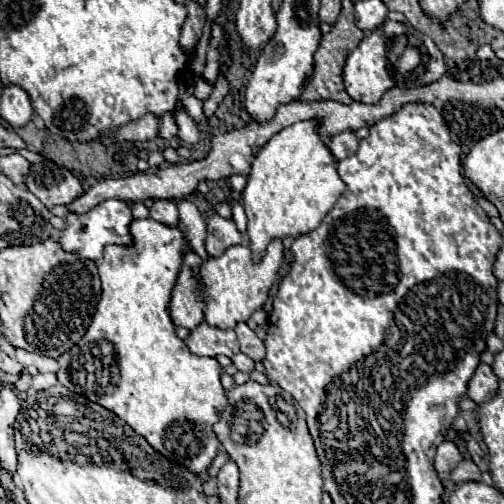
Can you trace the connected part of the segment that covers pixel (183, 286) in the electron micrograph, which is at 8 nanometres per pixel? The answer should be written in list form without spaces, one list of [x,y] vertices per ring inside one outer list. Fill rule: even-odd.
[[[195,251],[183,255],[183,265],[169,301],[169,315],[177,327],[195,329],[203,321],[203,303],[199,301],[199,281],[195,277],[201,261],[203,259]]]

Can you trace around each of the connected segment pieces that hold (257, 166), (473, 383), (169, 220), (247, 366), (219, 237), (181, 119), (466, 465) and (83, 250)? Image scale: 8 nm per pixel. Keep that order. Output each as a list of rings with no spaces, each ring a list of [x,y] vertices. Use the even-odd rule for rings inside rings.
[[[299,121],[273,135],[257,151],[243,189],[253,261],[259,261],[265,255],[265,249],[273,239],[301,237],[319,227],[323,215],[327,215],[343,191],[345,183],[339,179],[333,155],[317,133],[317,121]]]
[[[479,363],[479,367],[475,369],[469,385],[467,385],[467,397],[473,399],[475,403],[483,403],[487,399],[491,399],[491,395],[495,393],[495,375],[491,371],[489,365]]]
[[[157,199],[157,201],[153,201],[149,211],[151,211],[151,219],[155,219],[163,225],[169,225],[169,227],[179,225],[179,211],[177,211],[177,205],[173,201]]]
[[[243,353],[233,355],[231,361],[233,361],[233,365],[235,365],[239,371],[243,371],[243,373],[251,373],[251,371],[253,371],[253,365],[255,365],[255,363],[253,363],[247,355],[243,355]]]
[[[213,215],[207,219],[207,239],[205,249],[211,257],[223,255],[227,247],[243,243],[243,235],[237,231],[233,219],[223,219],[219,215]]]
[[[175,111],[175,123],[177,123],[177,137],[183,143],[197,143],[199,141],[199,129],[191,115],[185,111]]]
[[[463,459],[451,473],[449,473],[453,483],[463,483],[463,481],[481,481],[481,471],[471,459]]]
[[[109,199],[109,201],[103,201],[99,203],[97,207],[93,207],[91,211],[83,213],[83,215],[77,215],[77,213],[71,213],[67,211],[65,213],[65,229],[61,231],[57,243],[61,245],[63,251],[69,251],[69,253],[75,253],[83,259],[91,259],[91,261],[97,261],[103,257],[103,249],[107,245],[121,245],[121,247],[129,247],[133,243],[133,237],[131,237],[131,225],[133,221],[133,215],[131,215],[131,209],[125,201],[119,201],[119,199]]]

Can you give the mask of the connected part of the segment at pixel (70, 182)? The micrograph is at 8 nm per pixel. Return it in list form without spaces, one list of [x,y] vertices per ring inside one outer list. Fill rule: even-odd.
[[[53,161],[31,165],[25,185],[47,209],[53,205],[69,205],[83,193],[81,181],[69,169],[59,167]]]

